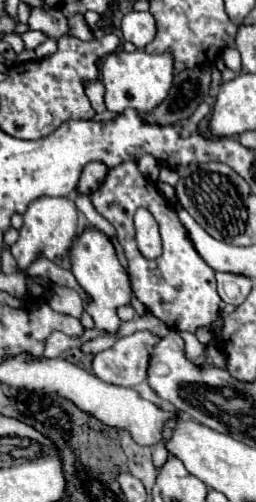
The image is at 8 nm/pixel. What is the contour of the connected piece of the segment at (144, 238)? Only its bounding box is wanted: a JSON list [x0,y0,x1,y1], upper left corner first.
[134,208,162,260]

